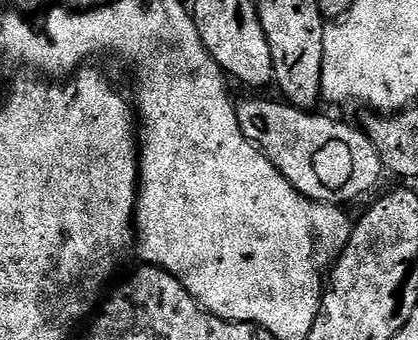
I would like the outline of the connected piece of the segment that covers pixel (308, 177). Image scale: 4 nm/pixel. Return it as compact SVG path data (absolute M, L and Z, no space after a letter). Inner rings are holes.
M244 100L236 104L238 126L242 126L242 134L252 141L263 152L280 173L307 200L314 200L321 204L333 206L348 206L351 200L364 196L380 180L380 175L385 175L386 169L380 161L378 150L372 145L367 131L351 128L332 116L312 116L311 111L296 108L287 102L275 104L272 100Z

